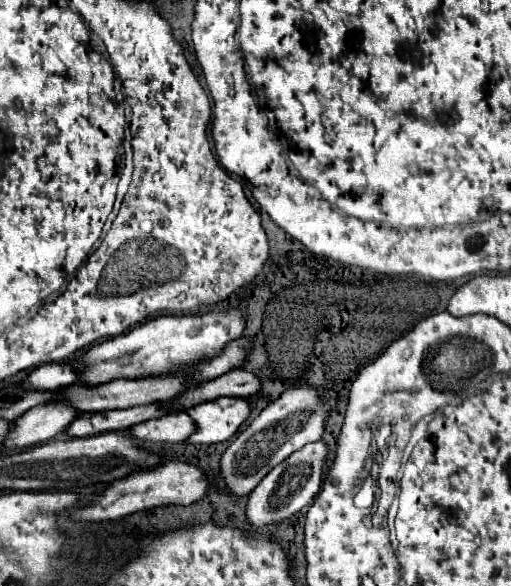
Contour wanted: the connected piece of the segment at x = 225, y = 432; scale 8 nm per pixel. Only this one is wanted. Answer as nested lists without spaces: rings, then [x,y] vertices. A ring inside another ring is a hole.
[[[218,398],[196,404],[186,410],[196,422],[196,432],[188,438],[192,444],[216,444],[230,440],[240,424],[250,416],[246,398]]]

